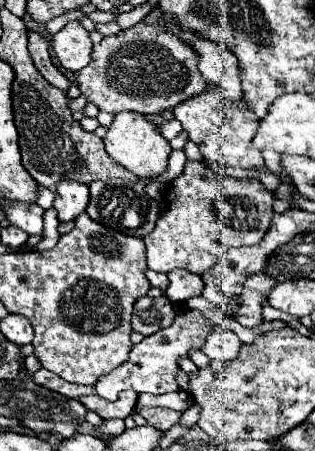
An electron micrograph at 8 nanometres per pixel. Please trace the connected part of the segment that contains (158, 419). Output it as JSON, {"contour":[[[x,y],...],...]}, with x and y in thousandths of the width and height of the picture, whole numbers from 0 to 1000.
{"contour":[[[438,905],[438,918],[451,918],[476,945],[508,949],[514,958],[546,949],[571,931],[571,914],[533,905]]]}

